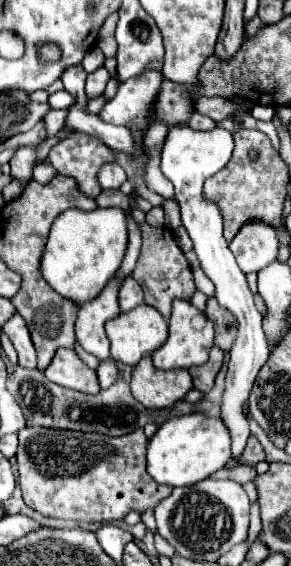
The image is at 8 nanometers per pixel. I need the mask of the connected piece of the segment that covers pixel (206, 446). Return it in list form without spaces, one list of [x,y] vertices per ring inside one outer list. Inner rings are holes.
[[[190,413],[170,417],[158,427],[158,431],[148,443],[148,473],[156,483],[162,485],[192,485],[222,469],[230,457],[230,435],[224,423],[220,423],[220,417]]]

